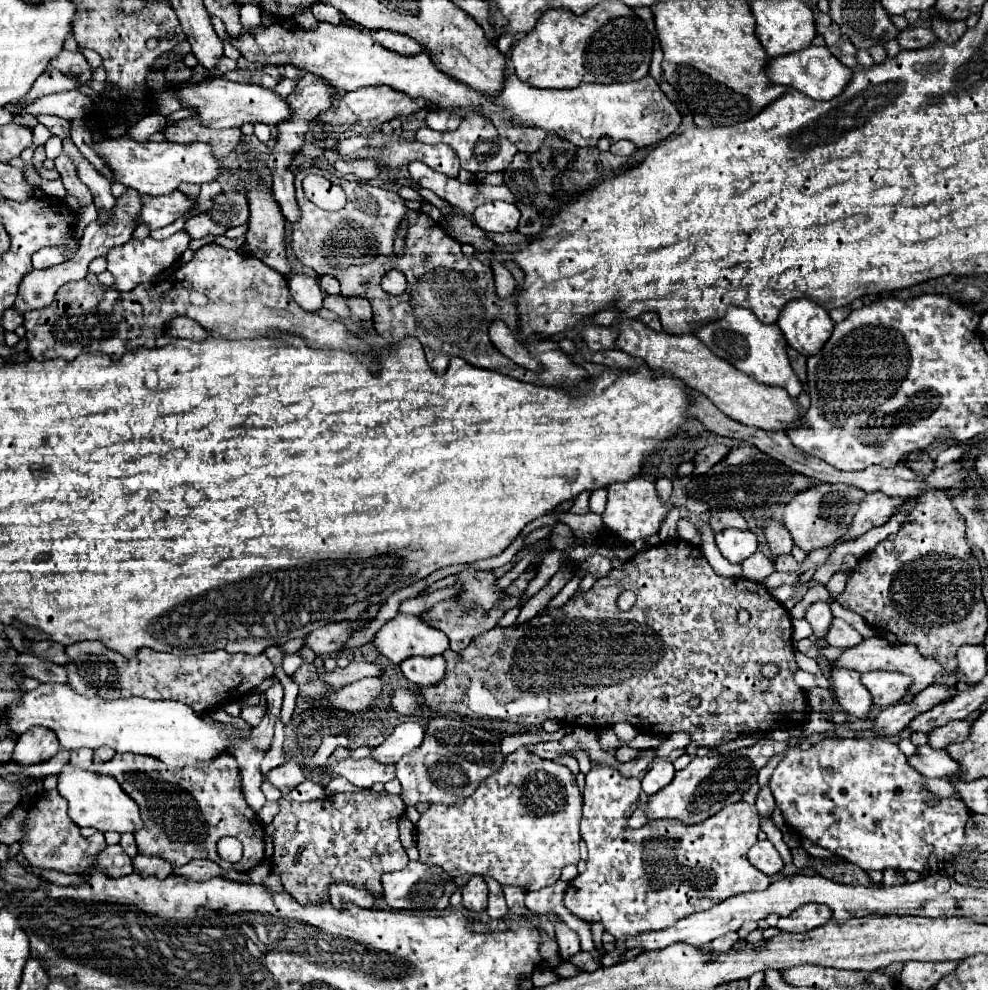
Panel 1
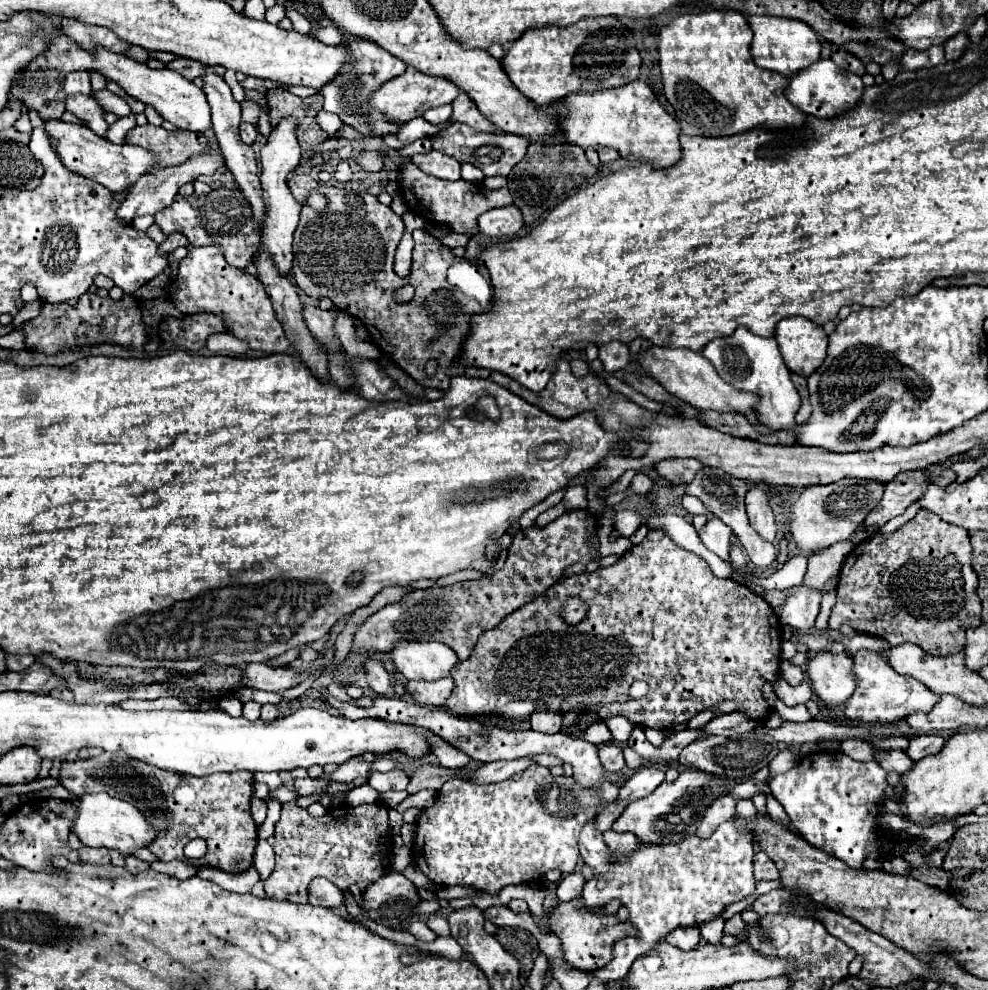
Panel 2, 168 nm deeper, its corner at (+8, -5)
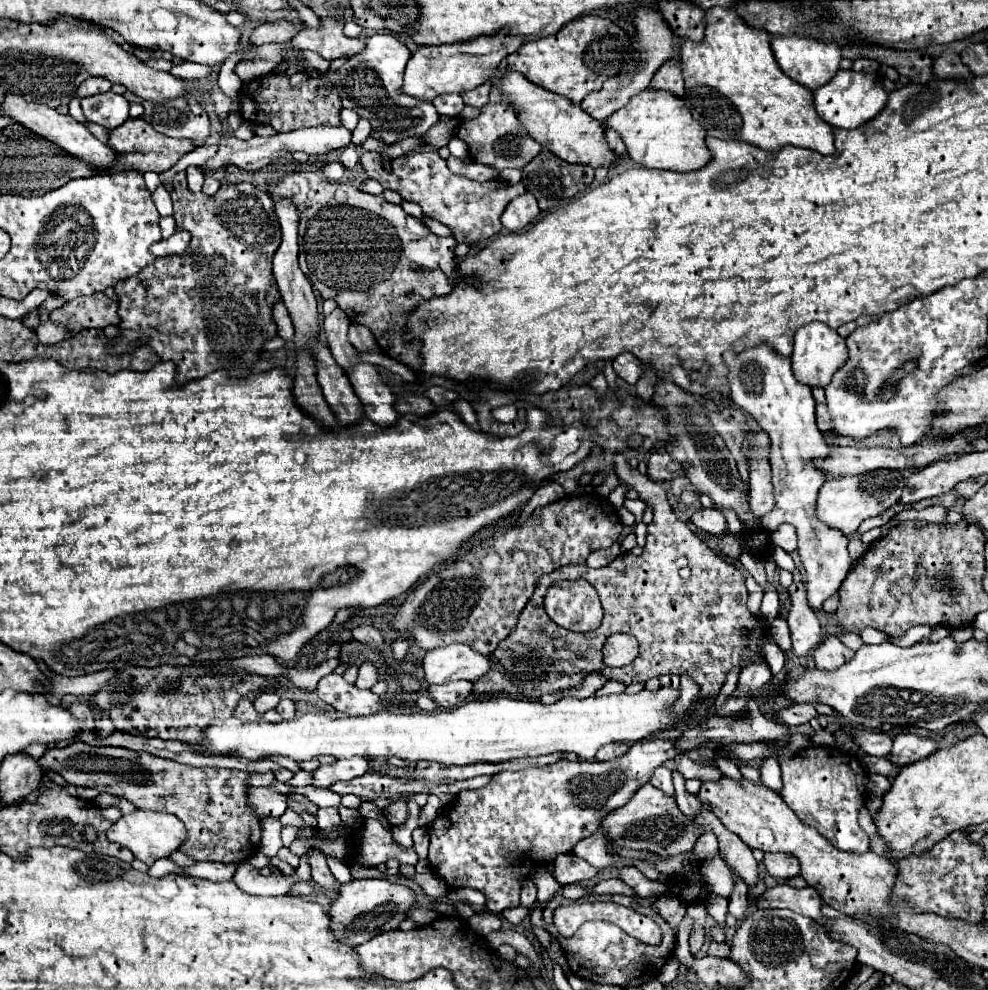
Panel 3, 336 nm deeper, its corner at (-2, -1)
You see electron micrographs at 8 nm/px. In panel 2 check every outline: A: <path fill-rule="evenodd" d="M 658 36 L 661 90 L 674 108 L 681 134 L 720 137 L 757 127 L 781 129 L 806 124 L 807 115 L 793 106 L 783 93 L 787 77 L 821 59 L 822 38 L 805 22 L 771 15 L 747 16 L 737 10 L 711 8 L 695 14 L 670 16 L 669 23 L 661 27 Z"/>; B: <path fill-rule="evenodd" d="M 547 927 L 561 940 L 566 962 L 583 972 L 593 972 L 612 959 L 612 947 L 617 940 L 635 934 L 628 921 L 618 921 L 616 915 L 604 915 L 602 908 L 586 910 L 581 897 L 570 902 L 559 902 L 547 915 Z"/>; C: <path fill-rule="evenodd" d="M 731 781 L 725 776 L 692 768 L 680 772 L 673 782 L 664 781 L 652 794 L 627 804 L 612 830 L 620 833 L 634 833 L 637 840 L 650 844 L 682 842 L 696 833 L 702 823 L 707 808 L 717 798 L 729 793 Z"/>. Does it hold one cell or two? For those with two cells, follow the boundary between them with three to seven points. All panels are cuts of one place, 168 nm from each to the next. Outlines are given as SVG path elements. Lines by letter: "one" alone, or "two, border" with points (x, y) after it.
A: two, border (748, 16), (746, 21), (752, 33), (749, 45), (751, 59), (760, 67), (786, 77)
B: one
C: one

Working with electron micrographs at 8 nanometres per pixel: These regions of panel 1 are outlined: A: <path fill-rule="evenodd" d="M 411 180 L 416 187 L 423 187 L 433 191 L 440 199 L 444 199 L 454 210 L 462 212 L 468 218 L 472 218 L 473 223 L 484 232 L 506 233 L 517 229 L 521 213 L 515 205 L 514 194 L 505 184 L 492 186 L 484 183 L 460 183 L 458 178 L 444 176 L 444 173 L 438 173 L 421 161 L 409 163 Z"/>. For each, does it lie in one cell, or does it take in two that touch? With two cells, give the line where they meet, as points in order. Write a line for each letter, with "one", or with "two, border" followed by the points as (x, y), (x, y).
A: two, border (514, 202), (498, 199), (483, 202), (473, 211), (472, 217)

